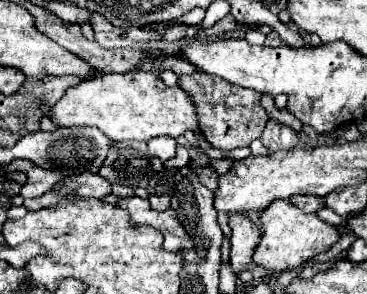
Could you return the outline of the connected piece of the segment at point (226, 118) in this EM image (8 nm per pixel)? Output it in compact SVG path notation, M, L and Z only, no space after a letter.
M196 71L192 75L180 77L180 87L192 95L192 101L196 103L196 113L200 119L200 131L206 137L206 141L216 149L236 149L236 147L248 147L254 139L262 137L264 125L268 121L268 115L264 107L260 105L260 93L244 87L236 87L216 75L208 75L204 71Z

